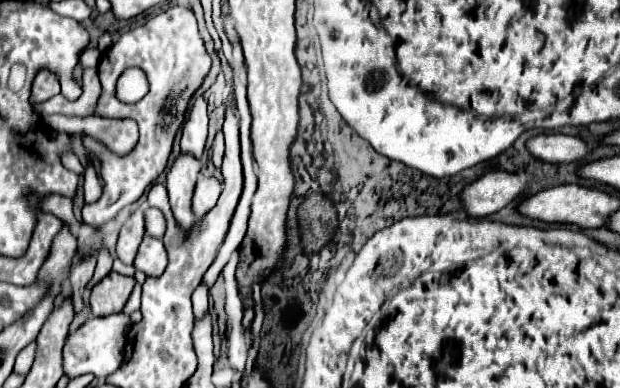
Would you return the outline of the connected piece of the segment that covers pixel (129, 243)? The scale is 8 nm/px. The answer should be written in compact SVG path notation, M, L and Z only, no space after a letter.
M137 209L129 215L129 219L123 223L121 231L119 231L119 239L117 239L117 255L123 263L133 265L137 247L141 243L145 235L145 225L143 225L143 211Z

